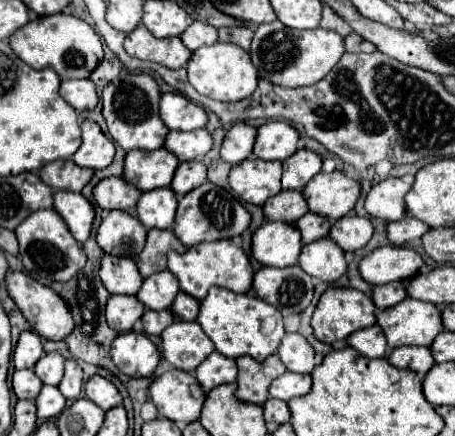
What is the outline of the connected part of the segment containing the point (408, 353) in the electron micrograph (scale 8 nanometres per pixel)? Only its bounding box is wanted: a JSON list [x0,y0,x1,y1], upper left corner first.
[387,347,433,375]

